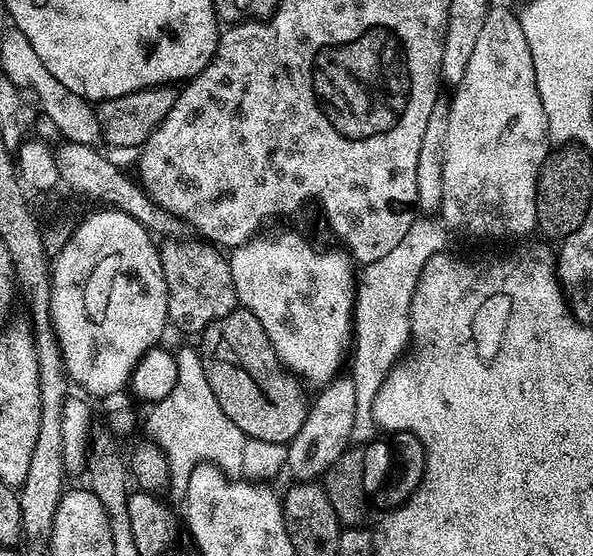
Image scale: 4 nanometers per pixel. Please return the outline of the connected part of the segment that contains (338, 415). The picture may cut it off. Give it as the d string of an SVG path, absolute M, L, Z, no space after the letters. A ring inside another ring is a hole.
M338 376L317 393L320 394L311 402L302 431L286 446L286 469L288 473L293 473L296 481L323 478L332 468L332 464L347 451L352 441L352 428L356 418L356 392L351 376Z

